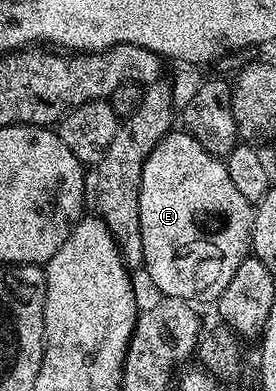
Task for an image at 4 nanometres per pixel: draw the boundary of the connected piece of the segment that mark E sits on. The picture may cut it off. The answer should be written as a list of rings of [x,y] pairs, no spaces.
[[[184,129],[166,134],[147,156],[139,184],[139,228],[143,236],[143,270],[149,273],[158,295],[194,300],[208,290],[219,292],[235,276],[235,268],[250,257],[253,244],[253,208],[227,176],[224,161],[207,152]]]

